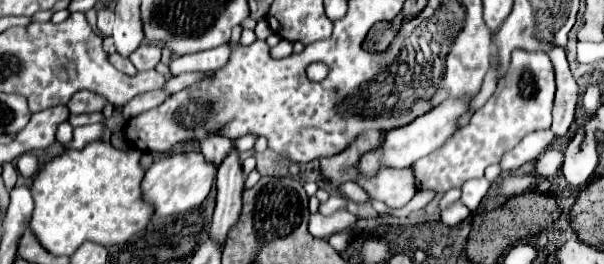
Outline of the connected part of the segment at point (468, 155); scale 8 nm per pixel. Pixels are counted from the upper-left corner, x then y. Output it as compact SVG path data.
M515 49L511 53L511 63L505 77L501 77L497 83L495 95L473 113L469 125L457 129L457 133L449 137L449 143L413 165L417 189L445 193L453 187L461 187L473 177L481 177L485 167L499 163L501 155L513 149L515 143L519 143L527 133L551 127L553 97L555 75L547 53L527 53L525 49Z

